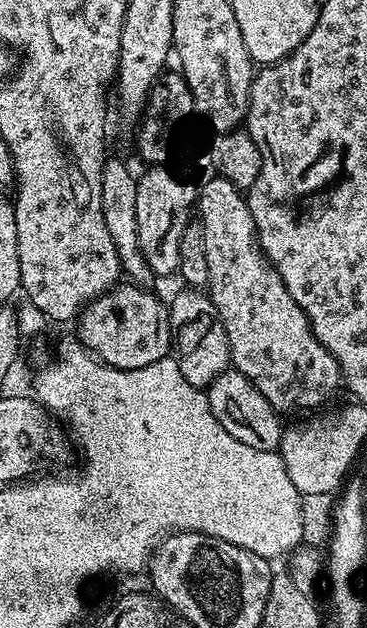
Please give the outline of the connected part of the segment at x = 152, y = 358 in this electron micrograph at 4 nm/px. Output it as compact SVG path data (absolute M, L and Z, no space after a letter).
M135 284L124 285L117 285L107 294L98 296L80 311L78 315L78 323L80 322L78 341L87 350L91 350L99 361L105 362L108 366L123 370L146 368L146 364L154 364L158 360L169 357L170 354L170 342L166 337L166 306L165 303L160 303L151 294L151 289Z

